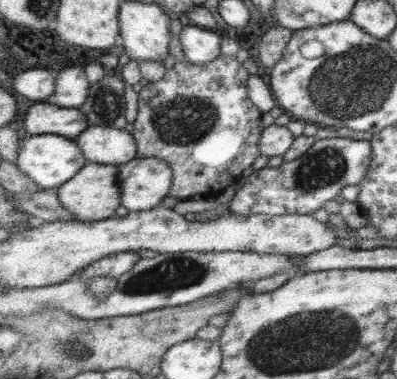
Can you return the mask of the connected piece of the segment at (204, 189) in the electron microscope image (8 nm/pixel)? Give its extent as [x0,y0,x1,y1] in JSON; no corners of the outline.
[132,53,263,199]

